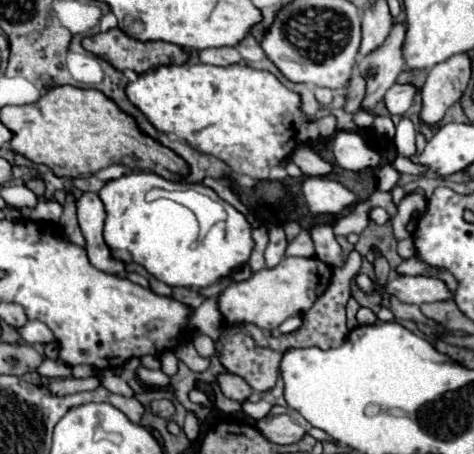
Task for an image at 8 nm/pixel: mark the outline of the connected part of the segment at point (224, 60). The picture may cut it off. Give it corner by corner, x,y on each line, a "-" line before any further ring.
208,48
200,52
200,60
212,66
232,66
232,64
240,64
242,56
236,48

